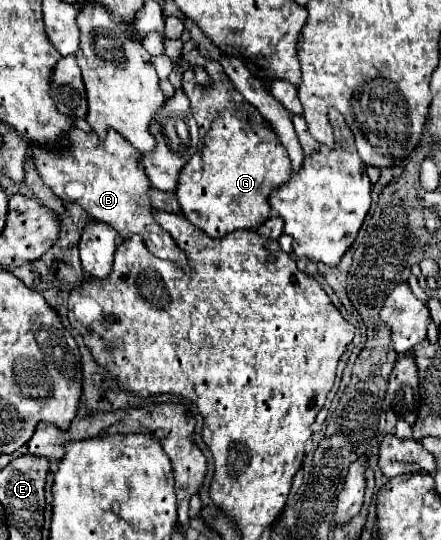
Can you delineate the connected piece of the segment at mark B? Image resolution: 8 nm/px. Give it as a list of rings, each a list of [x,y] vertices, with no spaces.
[[[78,128],[68,132],[68,136],[72,146],[64,150],[46,150],[40,146],[32,148],[36,168],[54,194],[66,202],[80,204],[92,220],[108,224],[124,240],[140,234],[146,248],[154,256],[170,260],[188,272],[188,258],[152,216],[152,202],[148,198],[150,180],[144,172],[144,166],[140,164],[140,152],[136,152],[136,148],[132,148],[118,132],[108,132],[104,144],[94,132],[86,134]]]

